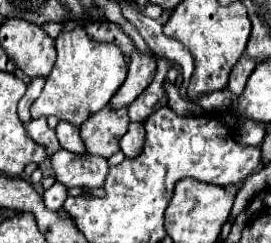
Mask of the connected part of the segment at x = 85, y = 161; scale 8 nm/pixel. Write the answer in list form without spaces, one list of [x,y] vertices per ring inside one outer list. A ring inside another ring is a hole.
[[[59,150],[57,154],[51,156],[51,162],[53,162],[57,182],[65,184],[67,188],[75,188],[75,186],[101,188],[109,172],[107,160],[93,154],[77,156],[77,154]]]

